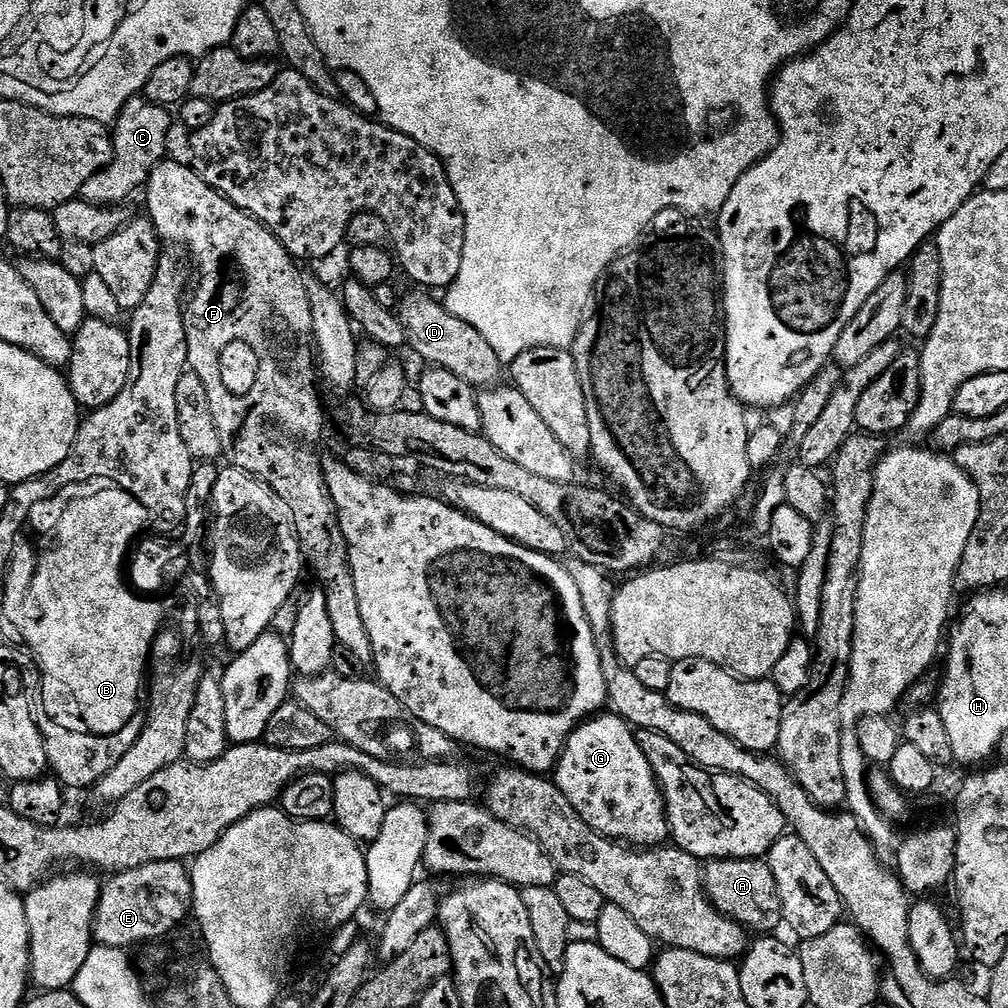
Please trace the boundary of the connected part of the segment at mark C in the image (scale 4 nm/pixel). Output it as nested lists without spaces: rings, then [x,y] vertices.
[[[140,94],[125,102],[111,129],[112,161],[79,188],[79,199],[101,206],[120,206],[128,202],[124,200],[130,199],[139,188],[141,191],[156,165],[169,155],[168,131],[172,128],[172,120],[168,112],[165,105],[145,100]]]

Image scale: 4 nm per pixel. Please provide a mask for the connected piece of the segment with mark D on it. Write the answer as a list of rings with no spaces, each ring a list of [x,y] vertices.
[[[412,290],[408,297],[401,299],[398,304],[398,319],[404,328],[404,338],[407,347],[413,348],[422,359],[428,360],[429,365],[450,370],[462,382],[466,382],[474,390],[491,388],[497,383],[500,376],[502,362],[498,354],[494,354],[494,349],[490,347],[490,342],[474,330],[462,318],[450,314],[450,310],[445,308],[439,299],[435,300],[435,295],[424,290]]]

